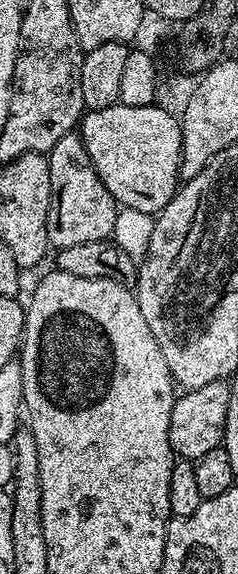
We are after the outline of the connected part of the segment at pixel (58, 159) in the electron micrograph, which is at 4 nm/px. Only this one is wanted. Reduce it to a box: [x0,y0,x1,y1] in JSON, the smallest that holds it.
[47,132,119,250]

